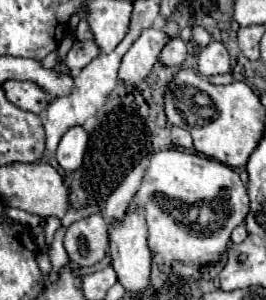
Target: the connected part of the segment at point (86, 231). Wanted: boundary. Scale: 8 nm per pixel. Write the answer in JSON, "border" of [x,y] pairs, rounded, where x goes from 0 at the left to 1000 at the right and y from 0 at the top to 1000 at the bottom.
{"border":[[[357,710],[267,743],[244,770],[237,817],[274,877],[297,890],[350,890],[402,850],[402,737]]]}

